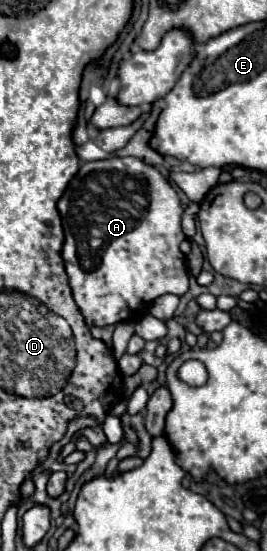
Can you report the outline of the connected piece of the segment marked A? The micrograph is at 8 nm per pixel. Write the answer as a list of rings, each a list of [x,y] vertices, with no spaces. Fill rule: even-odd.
[[[119,156],[85,162],[59,198],[57,210],[65,232],[61,258],[65,262],[73,300],[89,326],[103,328],[109,324],[133,320],[137,310],[147,310],[159,296],[183,296],[189,290],[185,254],[179,250],[179,244],[185,238],[181,230],[183,206],[167,176],[153,166],[141,162],[139,158]]]

